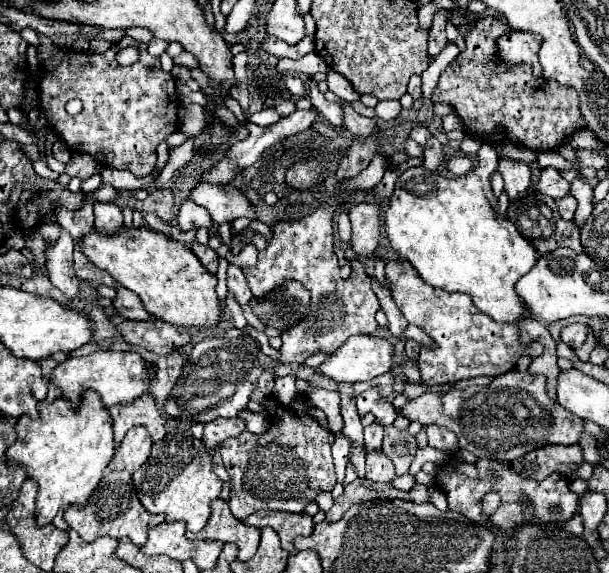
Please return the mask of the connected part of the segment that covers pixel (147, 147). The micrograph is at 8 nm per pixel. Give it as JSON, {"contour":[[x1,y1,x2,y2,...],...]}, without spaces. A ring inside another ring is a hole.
{"contour":[[47,36,39,38,39,60,45,70,39,82,41,108,47,114,49,126,69,148,93,156,103,168,129,170,135,176,151,174,157,162,157,146,171,132,179,130,179,98,173,76,163,72,159,60,147,54,145,44,131,42,127,36,105,54,61,50,55,48],[129,46,141,52,141,60,123,68,117,64,115,56],[71,98,83,102,83,110,77,116,65,112,65,104]]}

